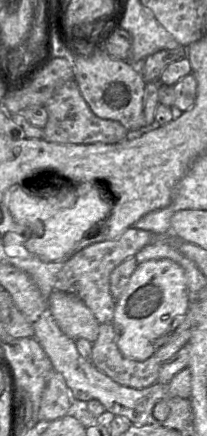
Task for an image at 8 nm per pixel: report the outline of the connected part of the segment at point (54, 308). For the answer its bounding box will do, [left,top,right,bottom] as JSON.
[48,289,100,341]

